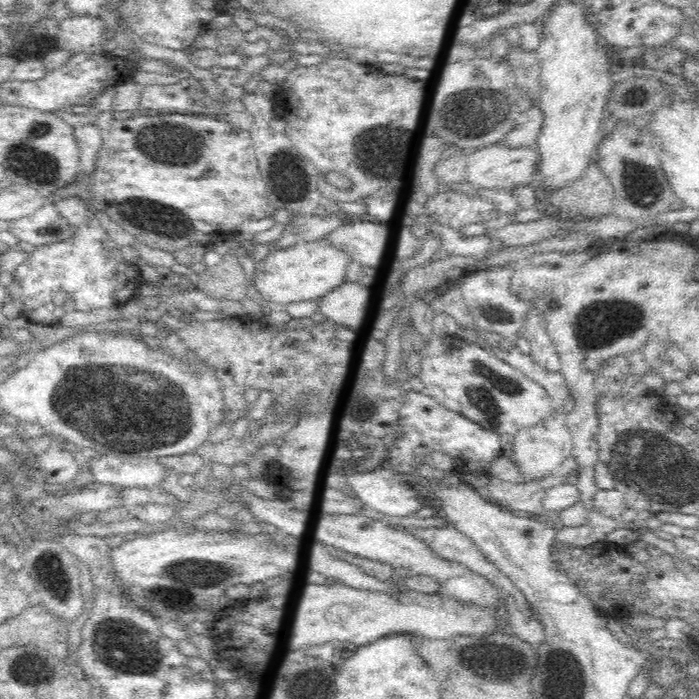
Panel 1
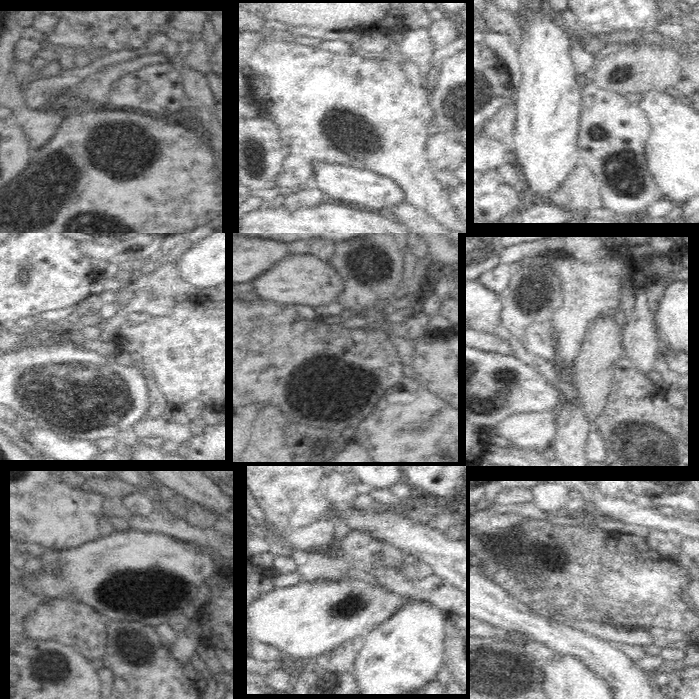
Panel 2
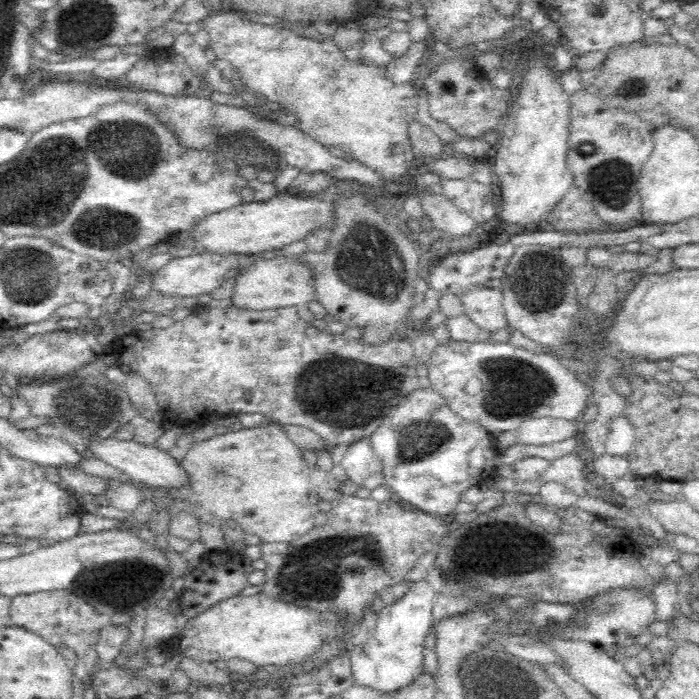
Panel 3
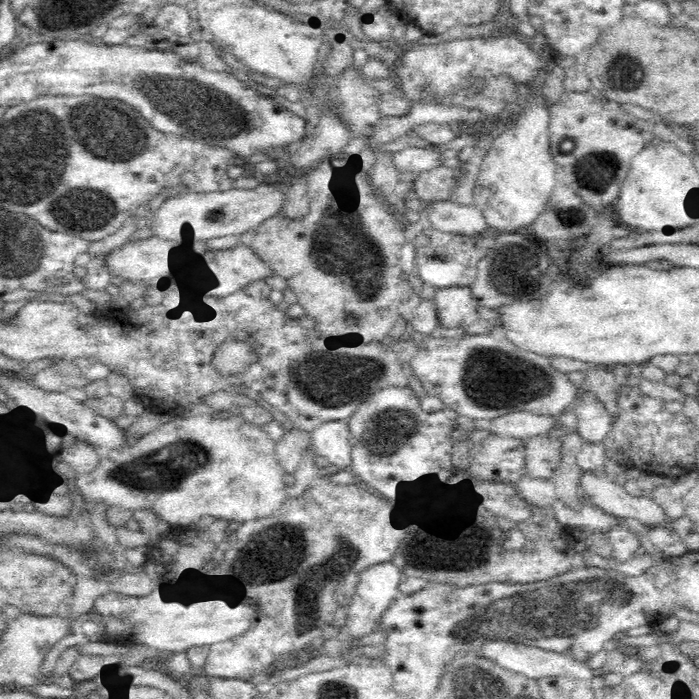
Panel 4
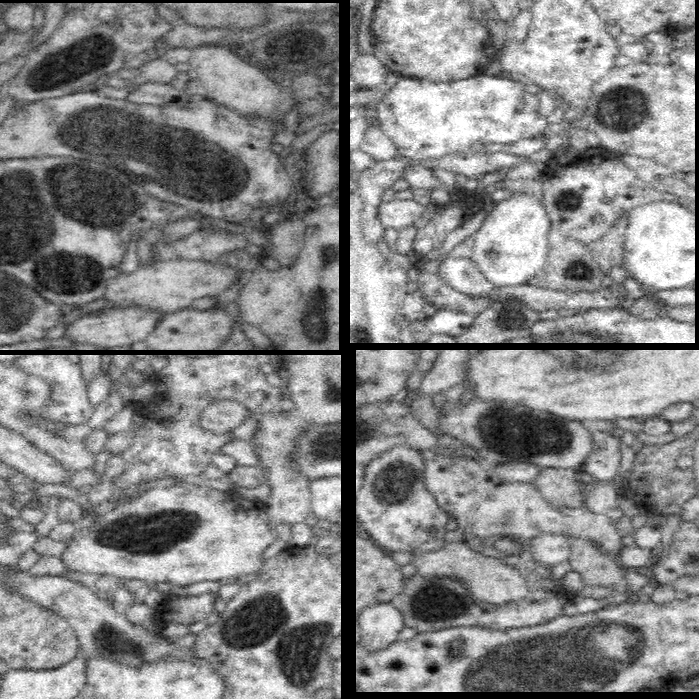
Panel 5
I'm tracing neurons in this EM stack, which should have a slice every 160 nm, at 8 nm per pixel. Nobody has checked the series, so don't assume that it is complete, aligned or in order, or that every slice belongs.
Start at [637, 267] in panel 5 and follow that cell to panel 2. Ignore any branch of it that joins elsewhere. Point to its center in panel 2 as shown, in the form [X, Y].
[682, 158]

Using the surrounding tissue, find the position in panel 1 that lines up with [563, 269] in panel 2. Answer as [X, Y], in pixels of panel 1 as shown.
[582, 275]

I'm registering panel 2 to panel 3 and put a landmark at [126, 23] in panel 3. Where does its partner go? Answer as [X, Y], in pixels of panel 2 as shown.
[121, 32]

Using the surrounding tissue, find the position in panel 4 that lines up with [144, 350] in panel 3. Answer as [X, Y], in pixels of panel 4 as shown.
[124, 324]

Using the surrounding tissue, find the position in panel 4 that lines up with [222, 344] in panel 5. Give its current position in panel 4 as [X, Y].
[227, 286]

